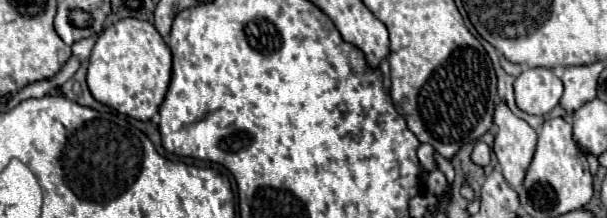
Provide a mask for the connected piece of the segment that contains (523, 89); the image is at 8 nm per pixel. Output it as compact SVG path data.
M545 67L525 69L515 79L517 107L529 115L547 115L559 105L563 95L561 79Z

